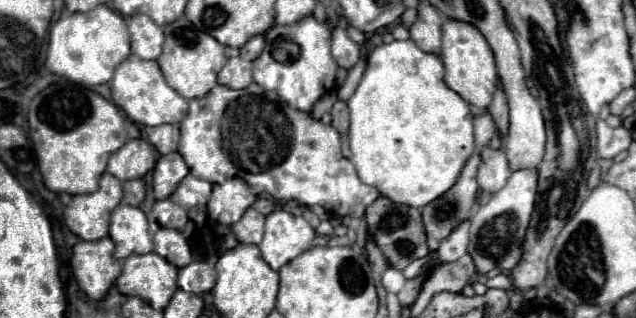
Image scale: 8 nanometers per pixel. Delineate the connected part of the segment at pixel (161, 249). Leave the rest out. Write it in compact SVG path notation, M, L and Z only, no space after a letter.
M159 229L155 233L155 253L175 267L185 267L193 260L187 240L177 229Z

